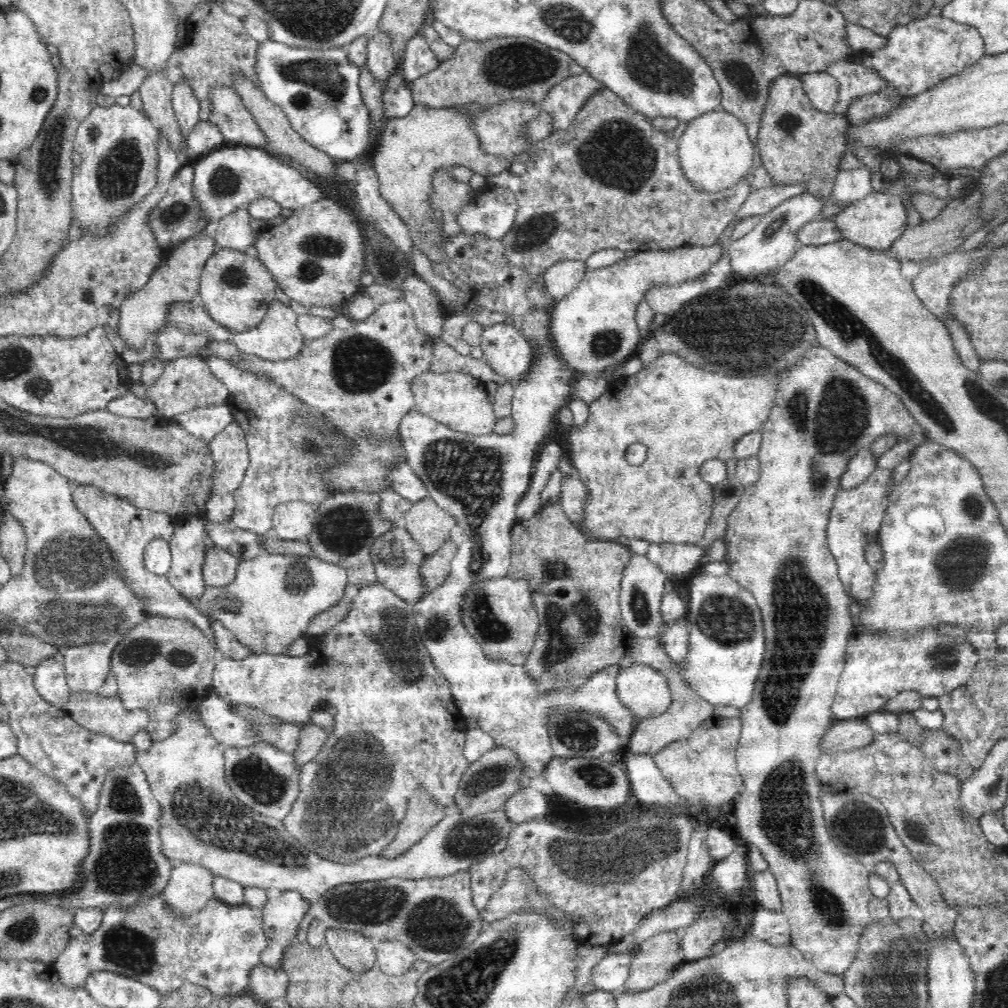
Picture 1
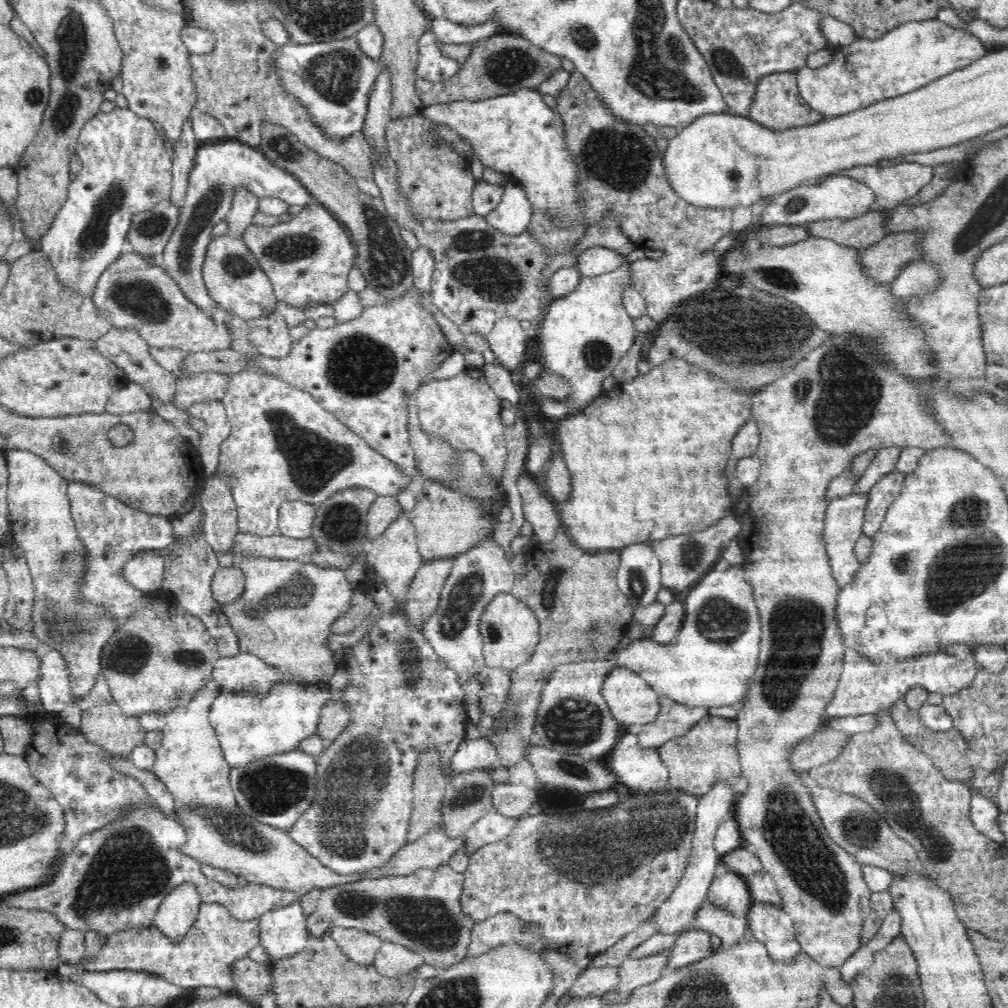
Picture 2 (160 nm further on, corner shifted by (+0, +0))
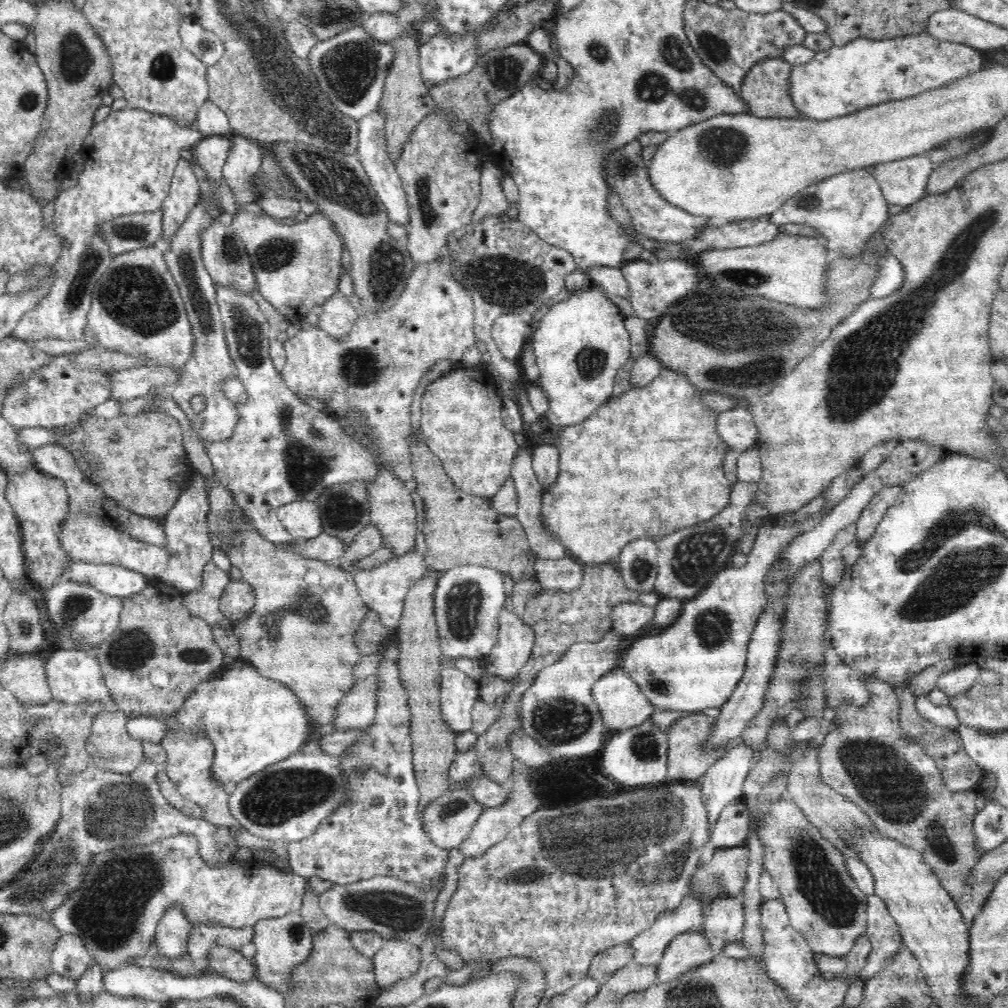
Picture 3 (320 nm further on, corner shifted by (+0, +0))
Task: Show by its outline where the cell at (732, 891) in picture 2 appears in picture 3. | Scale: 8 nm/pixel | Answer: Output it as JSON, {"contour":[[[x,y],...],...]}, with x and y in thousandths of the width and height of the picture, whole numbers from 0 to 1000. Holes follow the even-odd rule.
{"contour":[[[737,886],[712,891],[701,898],[698,926],[708,949],[716,947],[724,935],[735,933],[739,916]]]}

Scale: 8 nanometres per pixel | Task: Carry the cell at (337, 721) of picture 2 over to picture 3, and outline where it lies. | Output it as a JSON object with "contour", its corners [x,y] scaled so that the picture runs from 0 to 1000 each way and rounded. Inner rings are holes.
{"contour":[[[365,671],[356,674],[348,687],[338,695],[331,712],[332,724],[357,723],[363,725],[371,716],[374,707],[376,671]]]}

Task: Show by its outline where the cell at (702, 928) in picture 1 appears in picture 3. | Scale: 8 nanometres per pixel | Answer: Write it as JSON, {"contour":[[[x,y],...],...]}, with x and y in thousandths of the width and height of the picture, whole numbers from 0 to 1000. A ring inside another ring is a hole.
{"contour":[[[681,924],[672,927],[658,944],[652,956],[652,975],[659,976],[679,968],[708,950],[705,937],[696,924]]]}

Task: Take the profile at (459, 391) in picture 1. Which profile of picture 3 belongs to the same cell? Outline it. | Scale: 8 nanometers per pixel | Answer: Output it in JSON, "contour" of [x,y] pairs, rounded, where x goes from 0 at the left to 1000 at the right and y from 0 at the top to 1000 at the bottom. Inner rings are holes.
{"contour":[[[466,364],[466,365],[454,365],[443,372],[434,375],[429,378],[420,390],[420,395],[418,397],[418,429],[423,436],[423,440],[427,443],[427,447],[431,449],[438,457],[442,467],[442,470],[449,476],[452,484],[462,490],[470,490],[470,492],[477,493],[489,493],[499,482],[501,476],[506,473],[506,462],[508,462],[508,456],[512,450],[512,446],[517,444],[512,439],[512,433],[506,427],[503,427],[498,420],[498,413],[496,412],[496,407],[498,407],[498,393],[494,391],[492,379],[486,369],[479,364]]]}

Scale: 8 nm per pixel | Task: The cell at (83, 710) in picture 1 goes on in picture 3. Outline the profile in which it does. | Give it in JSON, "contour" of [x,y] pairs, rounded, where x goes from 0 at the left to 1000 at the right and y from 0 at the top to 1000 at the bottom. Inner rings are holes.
{"contour":[[[102,705],[93,711],[85,744],[90,750],[94,763],[109,764],[118,768],[130,768],[142,757],[142,735],[135,734],[126,725],[126,712],[122,705]]]}

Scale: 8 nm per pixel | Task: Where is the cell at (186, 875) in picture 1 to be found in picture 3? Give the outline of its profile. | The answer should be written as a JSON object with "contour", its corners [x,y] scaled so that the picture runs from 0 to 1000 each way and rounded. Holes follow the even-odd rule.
{"contour":[[[170,900],[155,921],[154,942],[168,952],[181,948],[185,944],[188,920],[191,919],[187,908],[179,900]]]}

